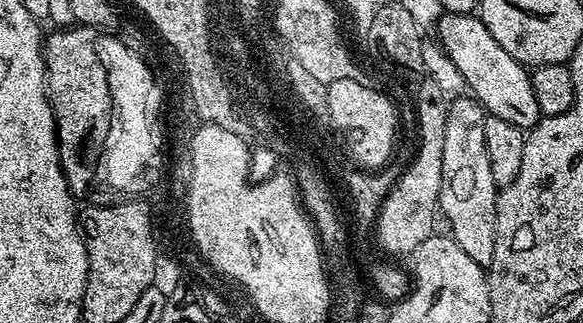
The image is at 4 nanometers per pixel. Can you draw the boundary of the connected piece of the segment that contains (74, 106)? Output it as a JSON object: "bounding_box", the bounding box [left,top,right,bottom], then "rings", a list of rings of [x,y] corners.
{"bounding_box":[44,26,115,198],"rings":[[[71,26],[54,30],[44,40],[44,59],[46,62],[46,93],[50,96],[50,105],[54,111],[54,125],[58,131],[58,157],[62,163],[62,172],[66,175],[66,184],[75,197],[81,198],[94,180],[94,163],[99,163],[104,145],[111,136],[112,117],[115,115],[113,98],[110,96],[105,68],[97,56],[96,41],[100,36],[97,28]]]}

